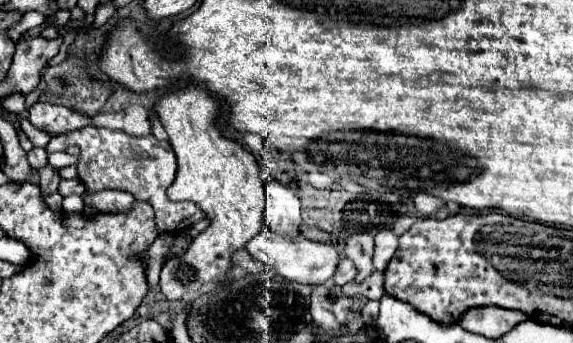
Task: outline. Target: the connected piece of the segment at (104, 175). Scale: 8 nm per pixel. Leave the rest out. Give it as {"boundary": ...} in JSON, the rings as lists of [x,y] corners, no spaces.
{"boundary":[[[86,126],[76,132],[62,136],[52,136],[46,146],[46,152],[64,152],[68,146],[76,144],[80,148],[80,160],[76,164],[78,178],[90,194],[100,190],[124,190],[130,192],[136,200],[152,204],[156,212],[156,228],[160,232],[182,232],[192,226],[196,220],[204,218],[202,210],[194,202],[172,202],[166,196],[166,188],[174,182],[176,174],[176,156],[168,142],[160,142],[154,136],[136,138],[118,130]]]}

